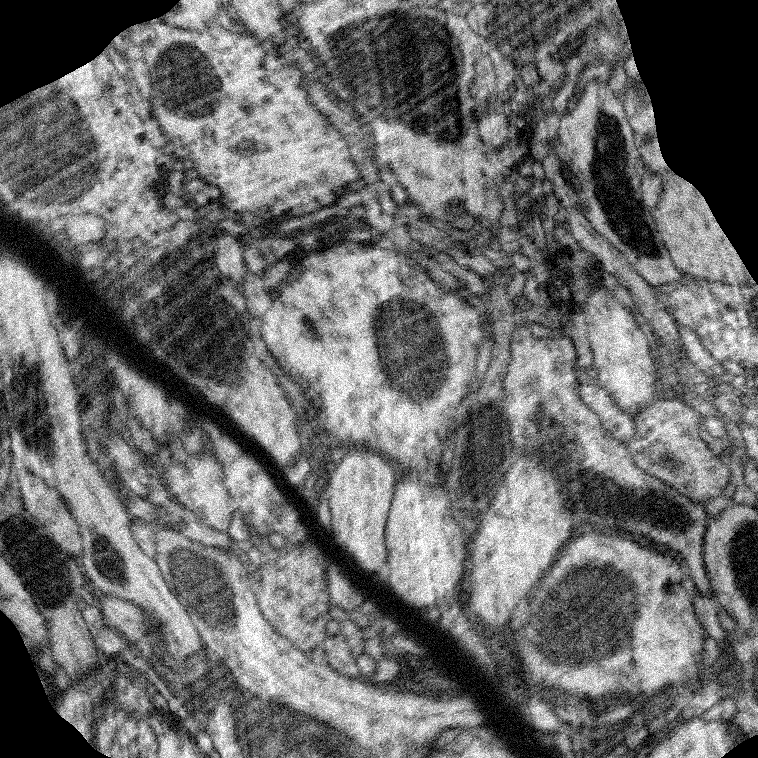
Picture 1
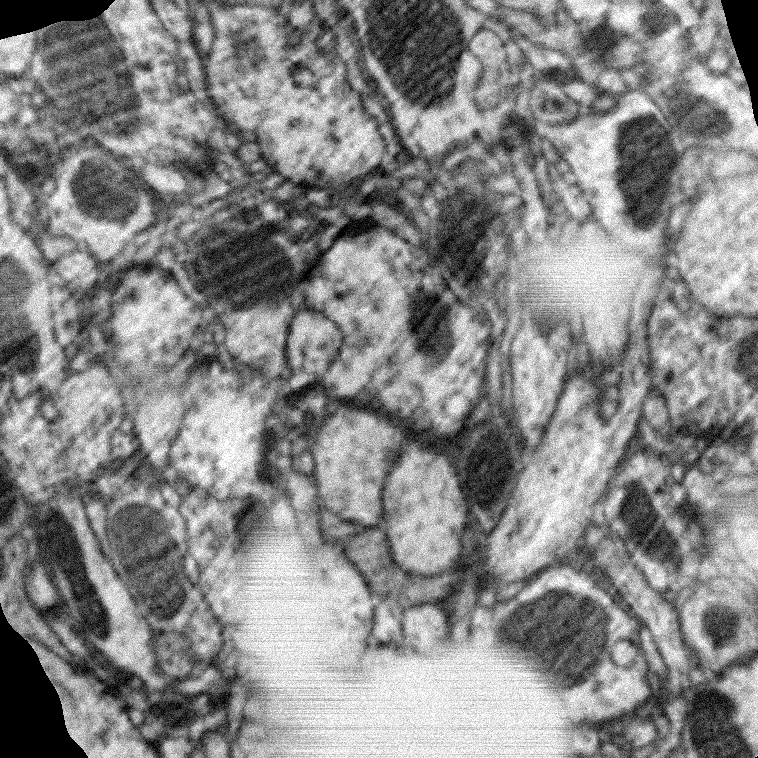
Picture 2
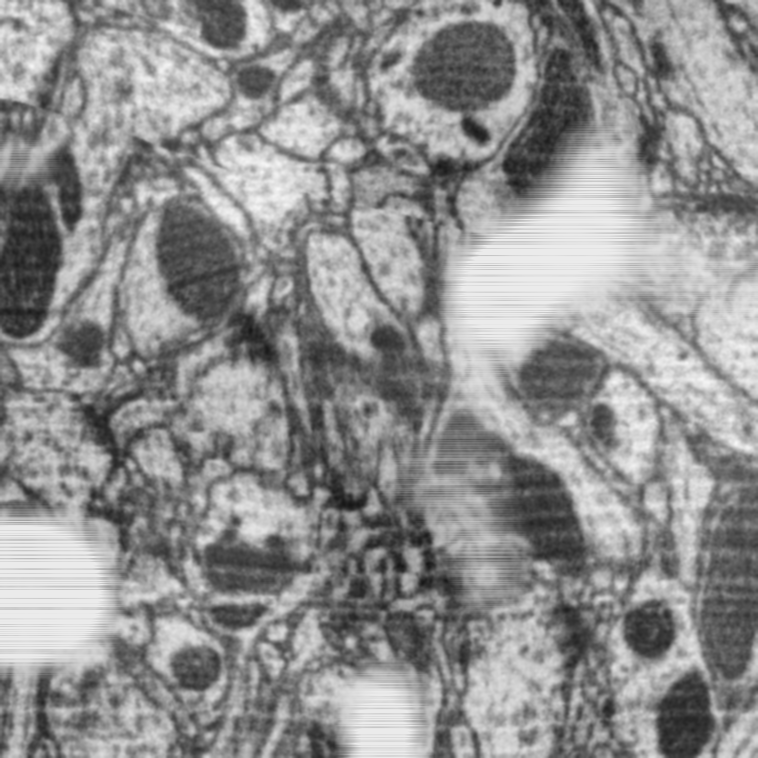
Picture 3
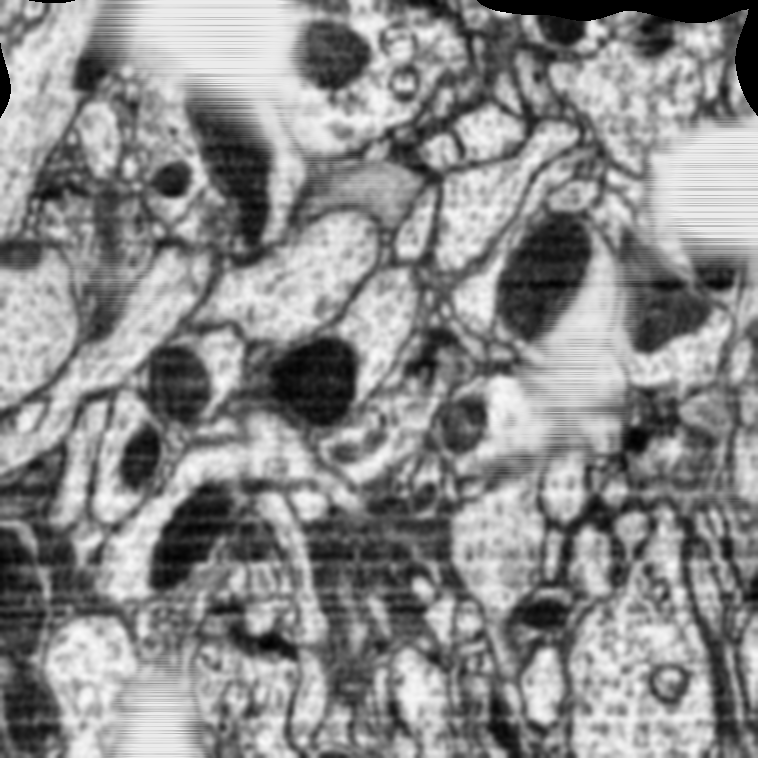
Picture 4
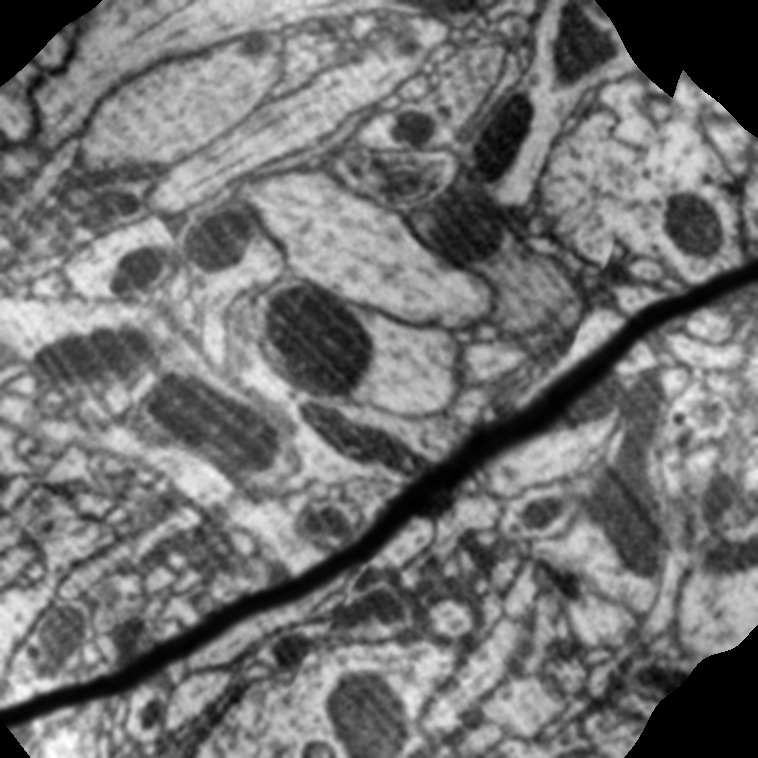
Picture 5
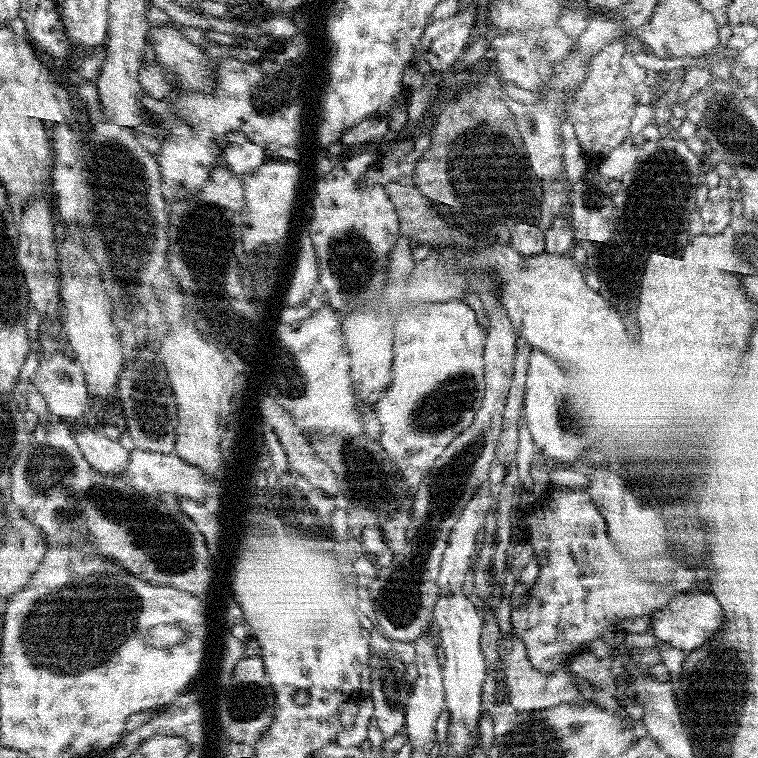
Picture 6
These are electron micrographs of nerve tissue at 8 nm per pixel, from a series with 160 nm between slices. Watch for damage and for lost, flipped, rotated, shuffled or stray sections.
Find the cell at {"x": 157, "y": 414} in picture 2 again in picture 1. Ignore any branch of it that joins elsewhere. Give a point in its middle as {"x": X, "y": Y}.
{"x": 197, "y": 486}

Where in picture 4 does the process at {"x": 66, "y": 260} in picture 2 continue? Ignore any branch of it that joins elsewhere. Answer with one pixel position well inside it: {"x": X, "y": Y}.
{"x": 631, "y": 529}

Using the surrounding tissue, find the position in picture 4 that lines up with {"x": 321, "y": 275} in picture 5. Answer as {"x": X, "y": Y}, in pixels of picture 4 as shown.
{"x": 260, "y": 335}

